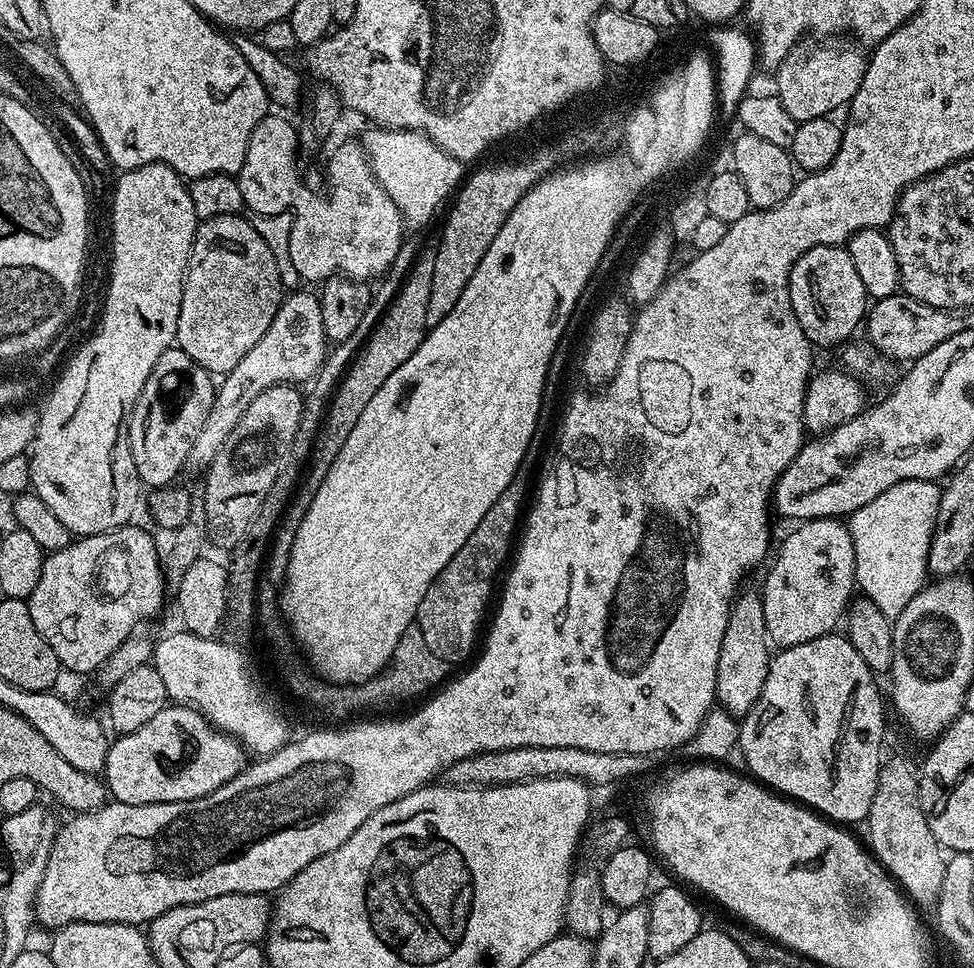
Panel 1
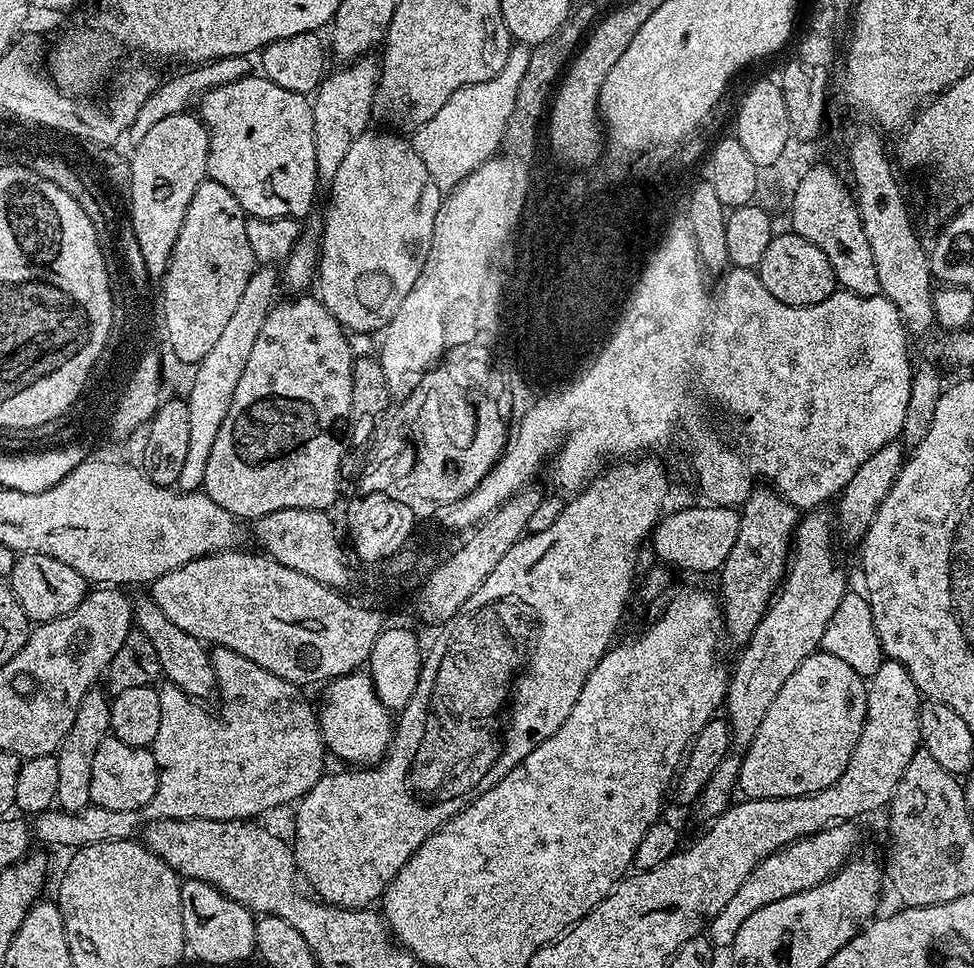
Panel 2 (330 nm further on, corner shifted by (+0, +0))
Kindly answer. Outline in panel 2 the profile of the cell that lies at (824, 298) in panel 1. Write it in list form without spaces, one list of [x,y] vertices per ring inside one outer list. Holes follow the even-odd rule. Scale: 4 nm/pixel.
[[[785,230],[781,236],[780,233],[773,235],[770,246],[766,246],[766,254],[762,254],[758,275],[762,286],[766,286],[766,290],[778,298],[778,302],[786,302],[786,306],[791,308],[814,306],[830,298],[838,288],[826,254],[814,243],[791,230]]]

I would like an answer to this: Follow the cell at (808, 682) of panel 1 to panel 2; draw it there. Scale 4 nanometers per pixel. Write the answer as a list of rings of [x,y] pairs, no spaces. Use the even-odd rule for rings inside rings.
[[[823,650],[810,654],[786,678],[774,697],[754,742],[743,753],[739,791],[749,800],[808,796],[826,790],[838,778],[858,746],[866,718],[868,685],[842,658]]]

